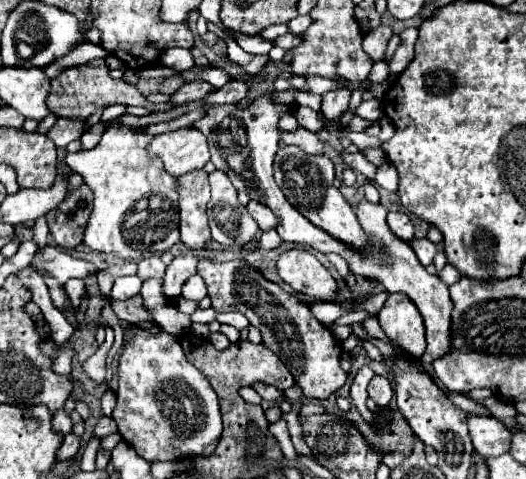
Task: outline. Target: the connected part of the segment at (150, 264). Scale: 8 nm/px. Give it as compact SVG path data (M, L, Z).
M149 255L149 257L145 257L145 259L141 259L139 263L137 263L137 277L141 279L141 281L145 281L145 279L151 279L151 277L157 277L157 279L161 279L163 275L165 275L165 263L159 259L159 255Z

